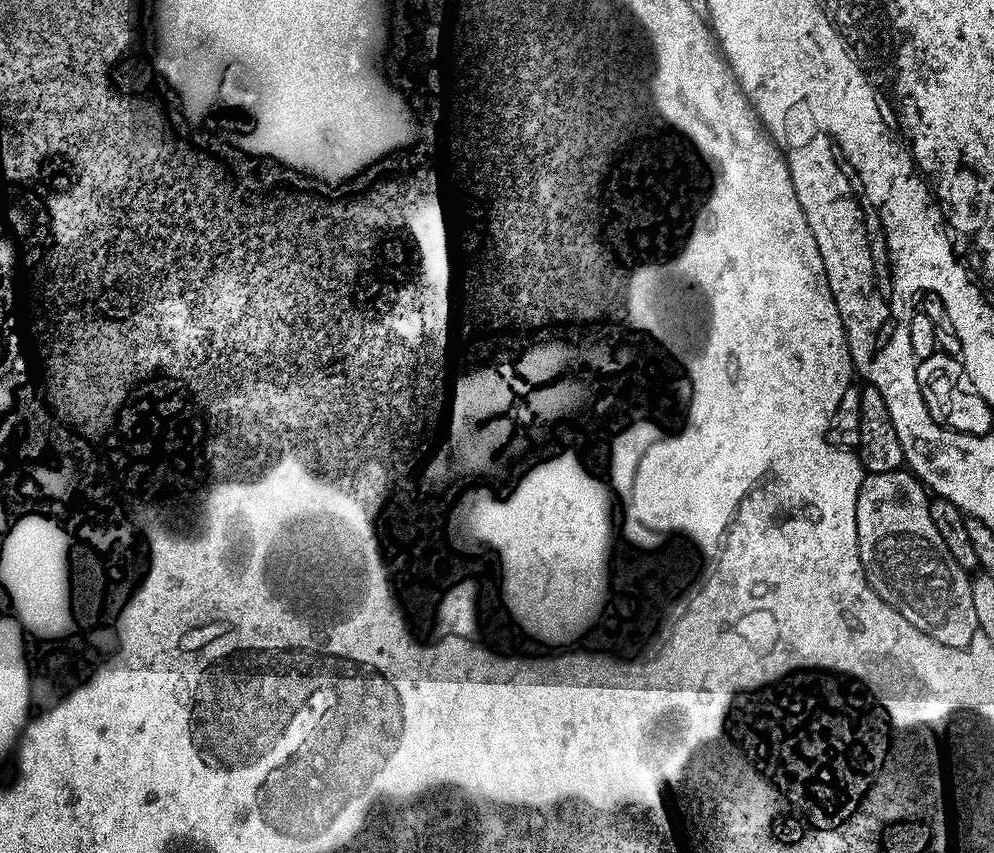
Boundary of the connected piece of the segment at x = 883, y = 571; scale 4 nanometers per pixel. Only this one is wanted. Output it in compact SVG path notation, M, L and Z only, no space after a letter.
M907 470L865 475L858 502L858 554L868 585L910 626L922 630L934 642L951 648L967 648L978 631L969 573L946 550L934 518L930 518L929 493Z

